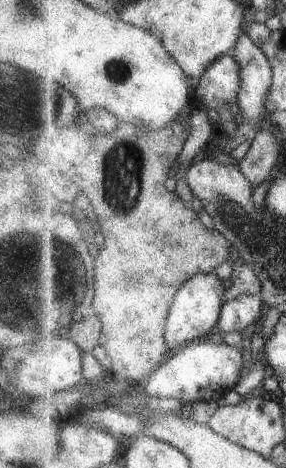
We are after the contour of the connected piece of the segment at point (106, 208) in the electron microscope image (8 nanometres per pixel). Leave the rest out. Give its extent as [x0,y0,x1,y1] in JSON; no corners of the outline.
[23,98,237,383]

